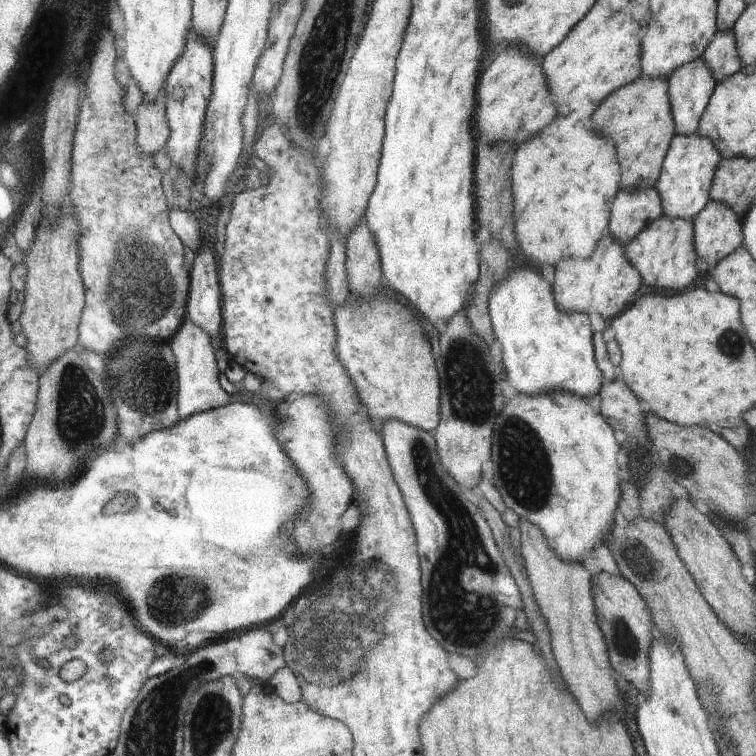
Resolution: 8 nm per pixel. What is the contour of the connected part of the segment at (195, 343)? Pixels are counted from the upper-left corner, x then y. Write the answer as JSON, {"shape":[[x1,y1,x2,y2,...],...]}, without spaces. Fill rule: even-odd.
{"shape":[[185,318,180,330,168,343,175,353,175,362,179,367,179,413,182,418,192,417,196,413,206,412,210,408,218,409,228,405,230,396,218,383,218,366,216,366,216,358,214,358,214,350,212,350,213,344,210,344,206,330]]}

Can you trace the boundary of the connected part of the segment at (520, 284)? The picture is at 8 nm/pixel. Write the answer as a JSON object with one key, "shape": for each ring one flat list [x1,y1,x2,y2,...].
{"shape":[[512,264,510,272,492,287,489,296,489,315,495,338,501,344,501,358,511,386,520,393,531,395,552,391,568,391,587,399,597,395,606,379,602,378,603,371,596,366,598,360,594,360,588,315,560,310,553,288,538,269,530,268,530,264,529,267]]}

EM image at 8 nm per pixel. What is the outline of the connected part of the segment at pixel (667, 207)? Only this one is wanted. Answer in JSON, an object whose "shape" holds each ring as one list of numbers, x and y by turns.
{"shape":[[698,130,687,135,676,134,662,164,658,184,655,185,662,199,664,215,692,220,694,216,698,216,709,204,710,184,713,184,712,178,715,178,721,159,722,155,716,150,715,144,703,137]]}

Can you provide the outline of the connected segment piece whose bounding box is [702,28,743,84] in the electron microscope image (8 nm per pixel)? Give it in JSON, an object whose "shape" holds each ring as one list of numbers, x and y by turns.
{"shape":[[732,29,718,31,702,60,711,67,716,84,743,66]]}

